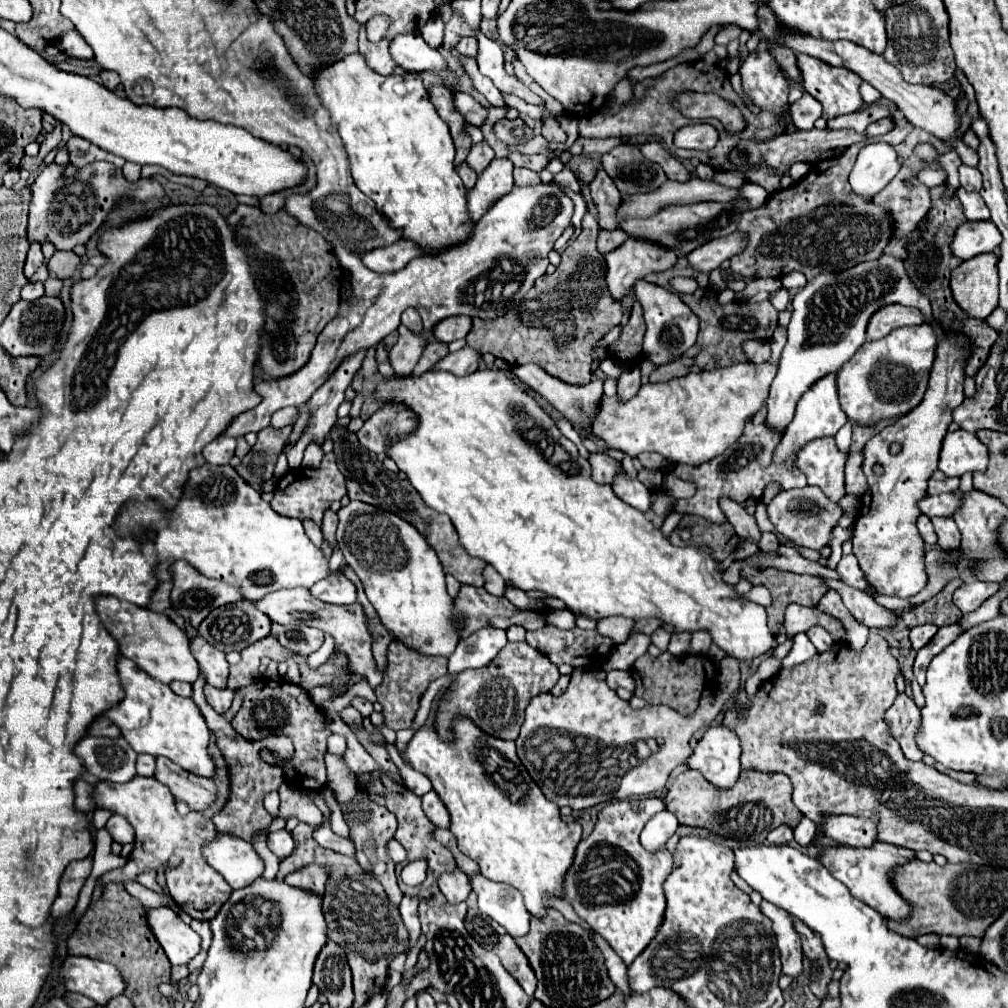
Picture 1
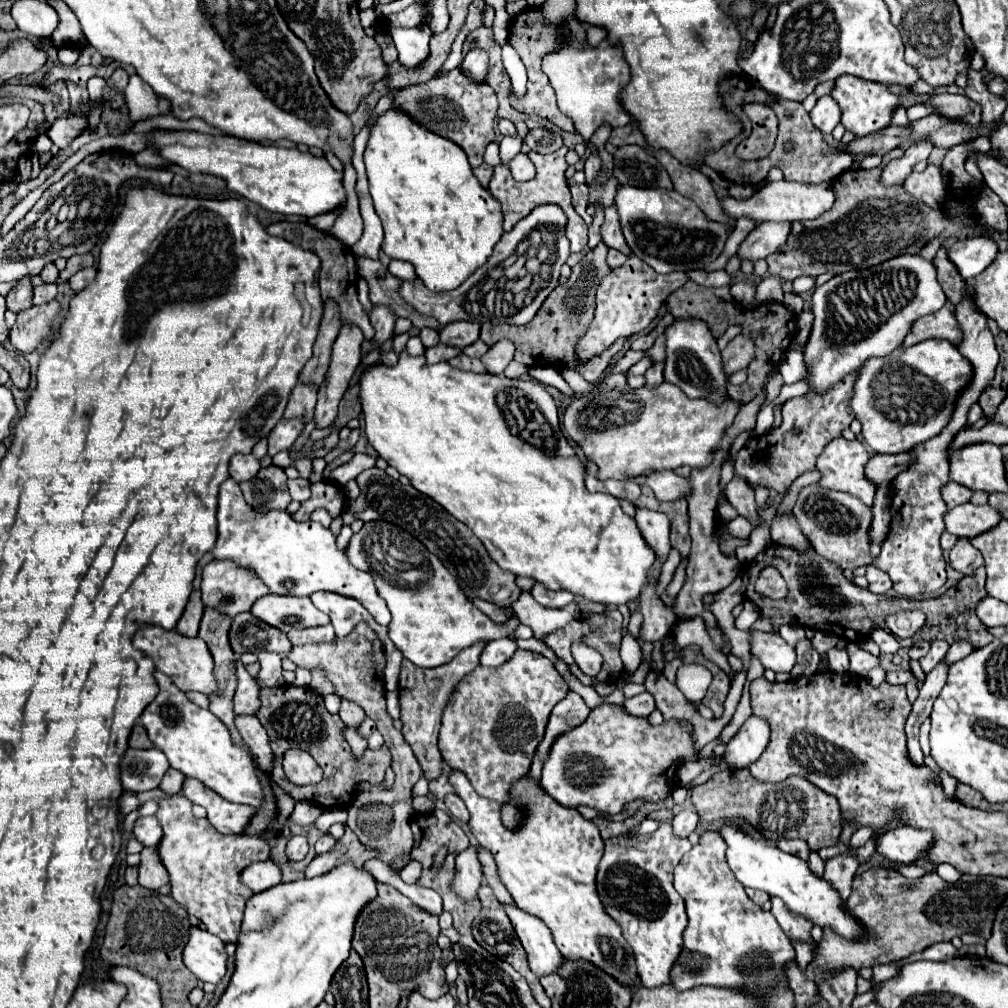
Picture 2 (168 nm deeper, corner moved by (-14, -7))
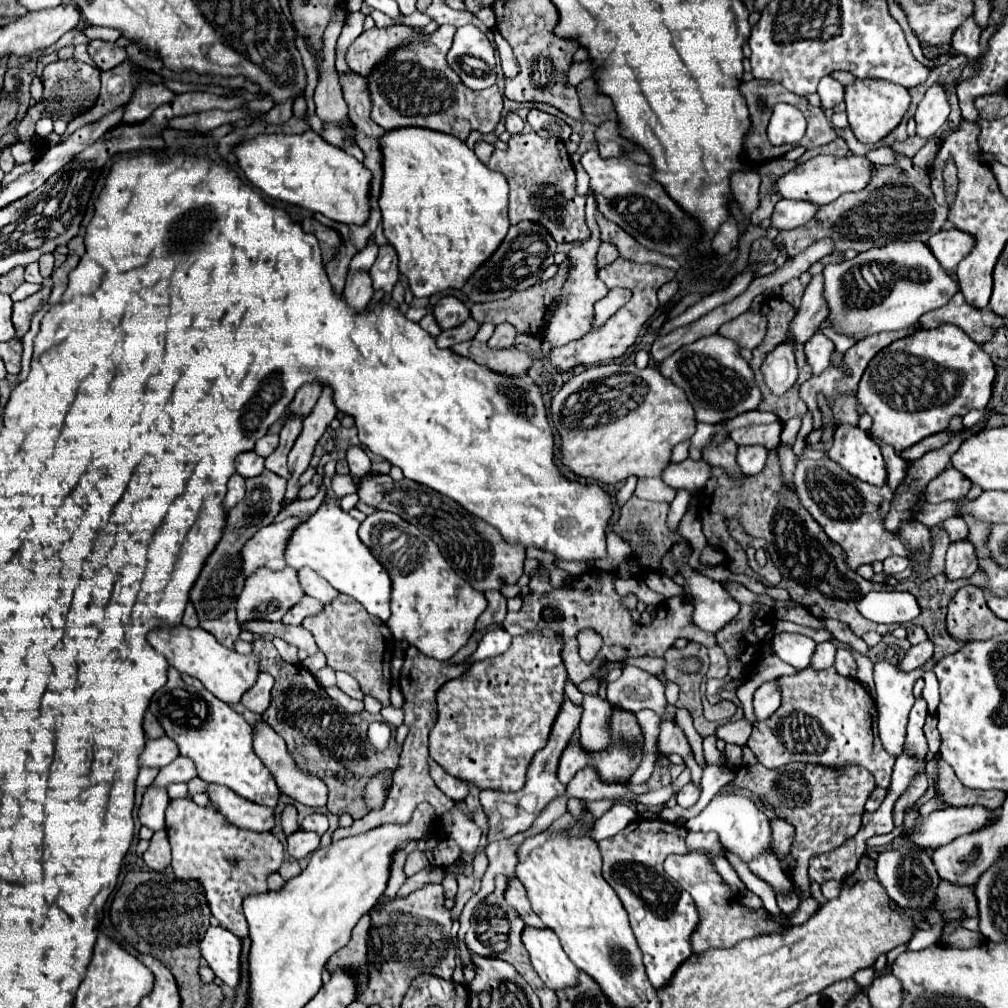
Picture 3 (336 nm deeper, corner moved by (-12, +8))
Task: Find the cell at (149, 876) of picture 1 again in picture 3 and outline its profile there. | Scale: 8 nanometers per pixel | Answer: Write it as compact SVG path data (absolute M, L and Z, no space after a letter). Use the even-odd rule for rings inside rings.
M156 831L150 839L148 851L142 855L144 863L154 871L164 871L170 865L170 843L166 831Z

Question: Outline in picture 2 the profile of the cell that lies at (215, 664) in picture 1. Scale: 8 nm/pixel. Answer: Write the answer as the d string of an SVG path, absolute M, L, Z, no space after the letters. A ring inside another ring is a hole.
M236 660L236 694L234 694L234 712L236 714L256 714L260 708L260 690L256 680L246 672L244 664Z

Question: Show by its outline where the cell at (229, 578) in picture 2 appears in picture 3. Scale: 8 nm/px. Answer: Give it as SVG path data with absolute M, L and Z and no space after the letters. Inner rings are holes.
M290 517L282 523L272 523L268 527L262 527L242 549L242 561L244 561L244 573L250 575L258 567L270 567L270 569L282 569L286 567L284 551L286 551L286 539L290 539L290 533L294 531L294 525L298 525L298 517Z

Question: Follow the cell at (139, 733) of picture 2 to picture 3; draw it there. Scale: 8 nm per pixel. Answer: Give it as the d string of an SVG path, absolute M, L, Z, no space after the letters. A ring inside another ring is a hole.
M148 711L146 717L144 717L144 731L146 731L146 737L148 737L148 739L158 739L158 737L164 735L164 729L160 727L158 719L156 719L150 711Z

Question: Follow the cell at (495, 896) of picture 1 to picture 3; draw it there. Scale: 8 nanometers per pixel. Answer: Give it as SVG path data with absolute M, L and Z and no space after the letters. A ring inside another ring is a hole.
M526 929L522 935L524 947L530 953L532 967L540 975L540 979L552 989L566 989L578 985L580 971L566 957L558 937L550 929Z

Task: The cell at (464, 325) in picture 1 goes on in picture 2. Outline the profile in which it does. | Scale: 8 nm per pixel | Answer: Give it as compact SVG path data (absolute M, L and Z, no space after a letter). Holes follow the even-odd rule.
M456 322L440 328L440 342L460 350L474 344L478 336L480 336L480 324L476 322Z

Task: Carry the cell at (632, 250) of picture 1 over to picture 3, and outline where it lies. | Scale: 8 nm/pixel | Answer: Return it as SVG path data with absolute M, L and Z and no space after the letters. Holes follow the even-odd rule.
M618 257L614 263L610 263L608 267L600 269L598 277L604 281L606 287L624 287L624 289L630 289L632 291L632 299L616 313L608 319L608 323L600 329L600 331L590 331L586 337L578 339L578 341L572 341L568 345L562 345L562 347L554 347L552 349L552 355L550 355L550 363L552 367L562 375L562 373L568 373L572 367L578 367L578 365L584 365L584 367L592 367L592 365L598 365L598 363L606 363L608 359L618 359L622 357L630 345L634 345L636 337L640 335L642 327L650 321L650 317L656 313L656 307L658 307L658 299L656 299L656 293L658 289L672 281L674 279L674 271L672 269L664 269L664 267L658 267L658 265L638 265L638 263L632 263L632 261L626 261L622 257Z

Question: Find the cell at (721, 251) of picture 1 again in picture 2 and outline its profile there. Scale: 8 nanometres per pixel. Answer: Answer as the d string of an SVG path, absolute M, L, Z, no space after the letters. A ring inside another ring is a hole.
M762 222L746 236L746 240L740 244L736 256L742 262L744 260L750 260L750 262L762 260L768 254L776 252L778 246L786 242L788 232L790 232L788 222Z

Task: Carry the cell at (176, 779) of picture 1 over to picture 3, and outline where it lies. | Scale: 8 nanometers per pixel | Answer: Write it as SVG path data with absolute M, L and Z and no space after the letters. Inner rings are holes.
M208 785L208 797L218 805L218 811L236 827L250 831L272 831L276 813L270 807L260 807L238 797L222 785Z

